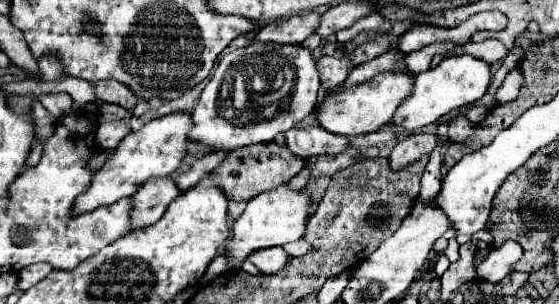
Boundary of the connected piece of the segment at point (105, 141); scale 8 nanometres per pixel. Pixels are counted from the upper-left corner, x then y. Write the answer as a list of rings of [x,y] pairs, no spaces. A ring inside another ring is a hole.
[[[122,118],[112,120],[112,122],[100,122],[98,124],[98,132],[96,132],[98,146],[114,150],[130,130],[132,128],[130,128],[128,120],[122,120]]]

